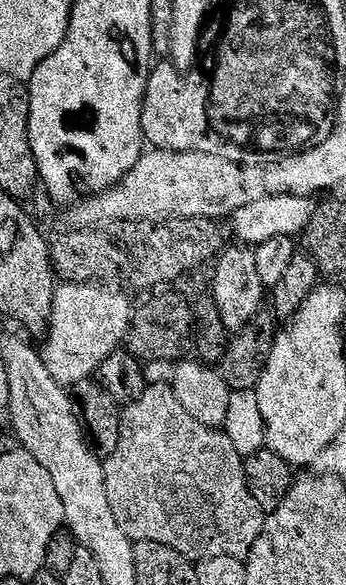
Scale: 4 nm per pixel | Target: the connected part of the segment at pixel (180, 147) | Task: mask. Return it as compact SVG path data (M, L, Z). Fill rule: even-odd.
M155 62L150 68L142 102L142 137L151 148L160 151L191 151L220 155L224 140L208 117L210 84L195 73L183 74L173 62Z

